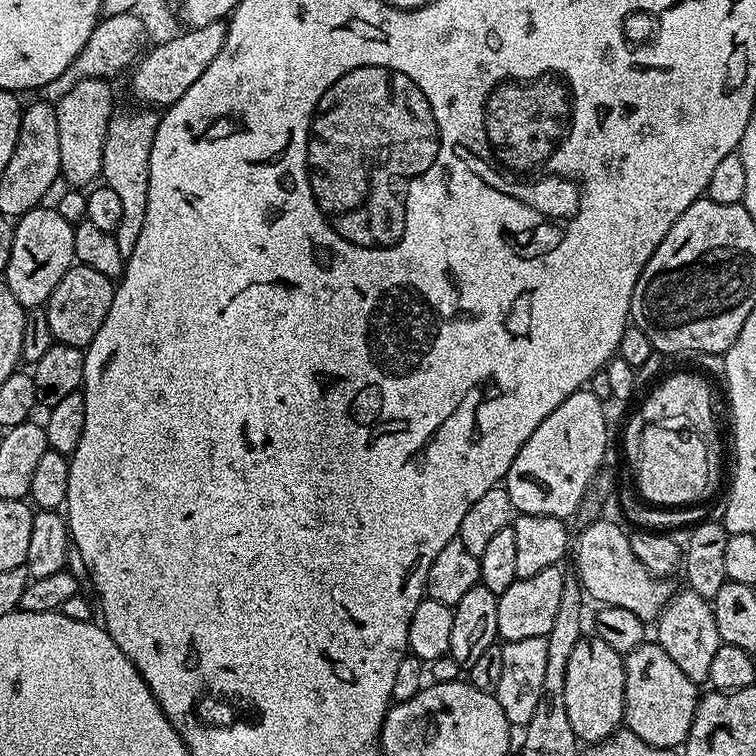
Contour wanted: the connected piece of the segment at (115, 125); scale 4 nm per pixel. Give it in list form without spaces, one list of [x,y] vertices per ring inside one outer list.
[[[156,110],[140,111],[144,112],[117,111],[113,115],[106,130],[106,146],[102,150],[100,174],[103,183],[114,190],[122,206],[122,222],[118,222],[118,230],[114,235],[118,250],[125,258],[134,250],[138,234],[142,234],[142,222],[146,222],[146,198],[150,194],[150,146],[161,117],[161,113]]]

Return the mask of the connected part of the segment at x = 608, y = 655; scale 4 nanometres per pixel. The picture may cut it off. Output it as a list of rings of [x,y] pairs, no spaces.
[[[595,634],[581,635],[578,646],[570,653],[570,662],[566,662],[566,715],[570,717],[570,730],[574,730],[577,741],[585,745],[596,744],[604,740],[623,725],[624,722],[624,694],[626,674],[624,673],[624,656],[615,652],[602,638]]]

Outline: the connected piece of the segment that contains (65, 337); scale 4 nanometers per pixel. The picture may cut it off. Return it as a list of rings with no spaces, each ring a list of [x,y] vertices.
[[[73,263],[72,268],[62,274],[62,282],[54,286],[54,294],[50,294],[46,305],[53,341],[87,349],[102,322],[106,322],[106,310],[110,310],[113,291],[113,281],[106,274],[98,274],[98,270],[90,270],[85,264]]]

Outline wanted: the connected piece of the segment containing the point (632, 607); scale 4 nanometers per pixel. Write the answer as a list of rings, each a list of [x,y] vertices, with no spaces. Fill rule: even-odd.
[[[597,518],[583,525],[584,529],[580,532],[580,537],[575,537],[574,556],[576,552],[576,568],[575,575],[580,578],[580,587],[584,589],[589,597],[592,596],[604,606],[622,606],[622,610],[630,610],[630,614],[638,614],[638,618],[645,622],[655,621],[660,615],[660,611],[666,606],[669,596],[672,595],[673,585],[668,584],[669,581],[664,578],[657,578],[648,572],[646,566],[642,564],[634,556],[628,541],[629,533],[623,531],[612,520],[604,520],[605,518]]]

